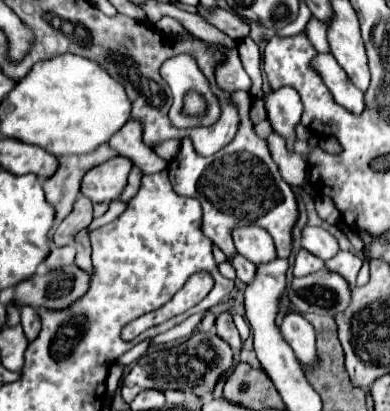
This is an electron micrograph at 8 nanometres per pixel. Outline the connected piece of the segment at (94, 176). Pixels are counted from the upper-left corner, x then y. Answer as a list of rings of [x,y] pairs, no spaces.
[[[115,156],[83,176],[81,194],[91,202],[113,202],[127,186],[127,176],[133,168],[133,160],[127,156]]]

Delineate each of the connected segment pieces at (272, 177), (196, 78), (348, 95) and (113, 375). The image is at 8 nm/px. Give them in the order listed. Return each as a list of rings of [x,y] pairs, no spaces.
[[[235,92],[233,102],[239,106],[241,126],[235,140],[215,152],[215,156],[203,158],[199,156],[191,140],[185,138],[181,142],[179,156],[169,164],[171,186],[177,194],[185,194],[197,198],[203,208],[203,232],[225,252],[227,258],[237,254],[233,244],[233,228],[259,224],[263,226],[275,240],[277,254],[281,258],[291,256],[293,252],[293,226],[299,218],[297,198],[291,186],[281,178],[277,164],[271,158],[271,150],[267,140],[259,138],[253,130],[253,122],[249,118],[251,110],[251,94]]]
[[[179,54],[169,58],[163,66],[161,66],[161,76],[169,82],[171,92],[173,92],[173,106],[169,110],[169,120],[175,128],[195,128],[195,126],[203,126],[203,118],[199,120],[189,120],[187,116],[181,114],[181,104],[183,104],[183,96],[189,90],[197,90],[205,96],[209,110],[219,110],[219,100],[217,96],[211,92],[209,82],[205,78],[205,74],[201,72],[201,68],[197,66],[197,60],[189,54]]]
[[[319,54],[313,60],[313,66],[317,68],[317,72],[321,72],[321,78],[331,90],[337,104],[341,104],[353,114],[361,114],[365,110],[363,92],[353,86],[349,76],[345,76],[345,70],[337,64],[337,60],[331,54]]]
[[[111,366],[111,370],[109,370],[109,376],[107,376],[107,392],[109,394],[113,394],[115,390],[117,390],[117,386],[119,386],[119,380],[121,380],[121,374],[123,374],[123,368],[121,366]]]

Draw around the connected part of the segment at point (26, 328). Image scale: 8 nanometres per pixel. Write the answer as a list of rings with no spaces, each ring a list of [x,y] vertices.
[[[23,306],[21,308],[21,326],[23,326],[23,332],[25,332],[25,338],[31,342],[37,334],[39,334],[39,316],[37,312],[31,308],[31,306]]]

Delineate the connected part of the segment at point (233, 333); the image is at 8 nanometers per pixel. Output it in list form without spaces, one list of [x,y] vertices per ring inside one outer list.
[[[221,314],[221,316],[217,318],[217,324],[215,324],[215,326],[217,326],[217,334],[221,336],[221,340],[225,340],[225,342],[233,348],[233,352],[239,352],[239,350],[243,348],[241,336],[239,336],[235,324],[233,324],[231,314]]]

